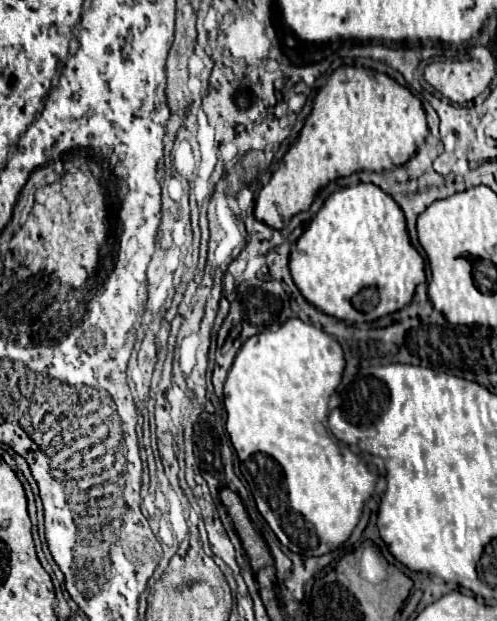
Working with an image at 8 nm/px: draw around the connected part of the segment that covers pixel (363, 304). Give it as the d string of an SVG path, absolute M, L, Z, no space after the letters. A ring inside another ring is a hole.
M360 182L358 186L338 190L330 194L310 226L298 238L288 262L290 274L298 290L310 304L328 316L350 324L362 324L378 320L386 314L402 310L414 296L418 284L426 280L424 260L418 250L410 244L406 232L406 220L400 206L378 186Z

